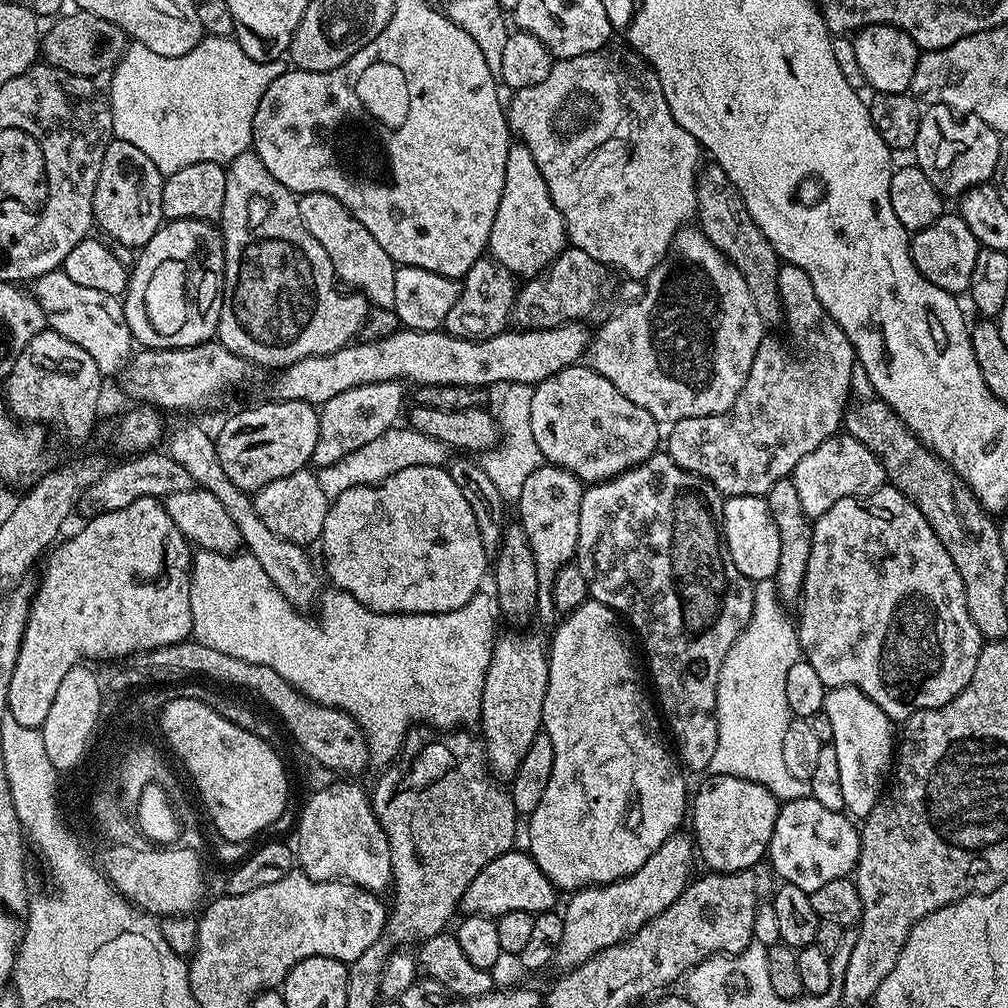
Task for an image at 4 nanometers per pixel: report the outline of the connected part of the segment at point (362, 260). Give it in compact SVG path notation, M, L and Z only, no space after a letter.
M305 192L299 197L302 222L314 238L318 238L318 246L326 250L330 262L336 271L337 281L341 285L349 284L349 289L355 290L368 301L369 305L377 308L390 308L394 302L394 274L397 270L396 261L378 246L374 234L338 202L325 192Z

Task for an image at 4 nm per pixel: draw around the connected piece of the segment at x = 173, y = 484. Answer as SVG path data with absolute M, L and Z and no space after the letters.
M149 450L131 458L124 458L124 461L114 468L107 467L98 478L98 482L94 482L94 486L90 486L80 495L78 512L79 515L84 515L84 518L91 518L104 512L122 510L130 506L130 502L138 502L138 498L167 498L170 494L182 494L194 487L197 485L189 471L176 462L167 450Z

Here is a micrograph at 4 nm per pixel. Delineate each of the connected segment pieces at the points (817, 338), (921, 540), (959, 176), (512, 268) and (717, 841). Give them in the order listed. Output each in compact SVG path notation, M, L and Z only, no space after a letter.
M781 263L778 294L782 324L788 327L788 344L792 349L780 340L765 338L758 346L758 354L754 354L746 386L742 386L731 410L702 418L682 418L666 432L668 456L674 458L682 470L690 470L710 481L724 498L738 495L767 497L774 482L789 479L806 454L841 431L850 404L851 370L857 361L856 352L850 346L850 338L842 334L842 326L838 326L838 322L826 314L822 302L818 302L814 282L810 282L806 270Z
M891 486L880 487L868 496L844 497L814 520L804 589L801 590L798 597L799 608L800 624L798 622L796 636L800 639L800 651L803 659L808 660L810 666L814 666L814 670L818 670L818 678L822 678L825 689L850 686L862 690L862 694L866 694L866 698L873 700L893 722L903 722L916 712L949 704L967 686L978 666L982 637L978 626L974 626L968 613L962 578L958 574L950 554L946 554L942 542L938 542L938 538L930 530L926 518L918 510L918 506L911 504L902 493Z
M929 104L920 113L920 125L914 147L915 167L930 178L941 197L959 198L972 188L989 183L996 175L1000 133L976 116L961 118L944 104Z
M509 143L506 154L506 186L502 186L502 202L498 202L498 214L494 214L494 226L488 239L487 251L491 259L497 260L507 272L517 278L531 278L544 271L565 247L564 215L558 210L558 206L554 206L550 190L546 190L546 182L538 170L538 162L534 162L534 156L525 144Z
M709 775L707 779L697 792L695 789L690 800L690 824L692 820L693 832L691 835L694 837L699 859L701 856L705 869L713 872L741 872L747 868L756 868L759 860L765 859L781 801L777 800L774 794L770 794L766 786L758 786L758 782L750 782L746 778Z

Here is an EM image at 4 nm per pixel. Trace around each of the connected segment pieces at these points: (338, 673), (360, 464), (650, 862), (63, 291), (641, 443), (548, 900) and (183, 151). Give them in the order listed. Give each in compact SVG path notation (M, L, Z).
M203 550L197 551L192 558L192 585L190 586L190 614L192 615L192 635L191 639L197 640L202 646L210 646L214 650L222 650L222 654L230 654L234 658L242 658L246 662L251 664L261 664L262 666L270 666L278 674L282 674L282 678L286 678L286 682L290 682L290 686L294 686L301 692L306 698L310 698L314 704L324 704L327 708L340 708L343 712L349 712L351 716L358 722L358 726L364 732L364 736L368 740L368 754L373 765L384 764L387 765L389 762L395 761L397 757L401 755L404 747L404 739L407 738L409 732L413 728L424 725L431 726L437 730L456 730L461 726L468 726L468 723L479 721L480 718L480 703L482 702L482 690L484 689L484 683L486 682L486 670L490 666L490 658L492 657L492 646L498 635L498 629L496 629L496 616L498 620L498 609L496 606L495 595L486 594L487 591L481 590L477 592L474 598L470 598L470 602L466 602L466 606L462 606L458 610L450 610L449 612L435 612L434 614L393 614L391 612L375 612L370 610L366 606L362 606L362 602L358 602L358 598L354 598L350 594L341 592L339 590L331 590L332 592L325 591L323 595L319 597L318 607L320 606L320 624L315 624L312 620L307 620L306 615L301 614L294 608L283 595L276 588L274 582L267 576L266 571L263 570L259 562L249 554L229 554L227 552L205 552Z
M394 426L386 430L386 434L378 434L374 442L366 442L366 446L354 450L354 454L346 454L346 458L334 462L334 466L319 469L316 477L318 486L322 486L322 494L326 494L326 498L331 502L347 488L353 488L359 484L381 484L383 480L390 478L390 474L410 466L423 464L440 466L449 459L449 456L450 450L442 442L434 438L426 438L426 434L418 434L413 428Z
M677 834L671 836L666 842L662 842L662 846L658 846L658 850L654 850L654 854L646 858L644 865L633 876L615 880L612 884L598 884L595 888L582 888L567 897L568 905L562 908L564 929L562 930L562 942L558 942L556 947L555 967L560 967L560 970L577 968L579 964L586 962L606 946L614 946L625 936L633 936L646 921L662 914L662 910L666 910L670 902L674 902L684 893L693 875L691 874L692 856L694 860L693 841L687 835L685 836Z
M62 268L39 276L33 281L32 293L42 306L47 327L86 350L103 377L115 377L123 371L132 357L134 341L119 297L71 281Z
M583 363L571 364L558 370L550 378L533 387L530 399L530 430L538 450L549 465L556 465L569 471L585 485L601 484L603 480L613 480L618 474L646 462L662 444L661 425L642 406L634 406L614 382L602 378L595 370Z
M513 850L478 870L474 882L470 882L470 886L466 886L466 894L462 894L460 908L468 914L493 918L514 910L535 914L553 911L557 907L556 896L558 889L552 885L550 878L546 878L546 874L542 874L531 855L524 850Z
M205 35L190 54L182 54L178 58L166 58L162 54L154 54L154 50L147 46L129 43L110 76L112 135L115 139L130 142L130 146L138 146L138 150L158 166L163 177L185 166L194 166L194 162L227 165L229 160L252 148L252 127L258 102L262 102L262 94L266 94L270 82L286 71L284 63L283 59L254 62L236 39L226 36Z

